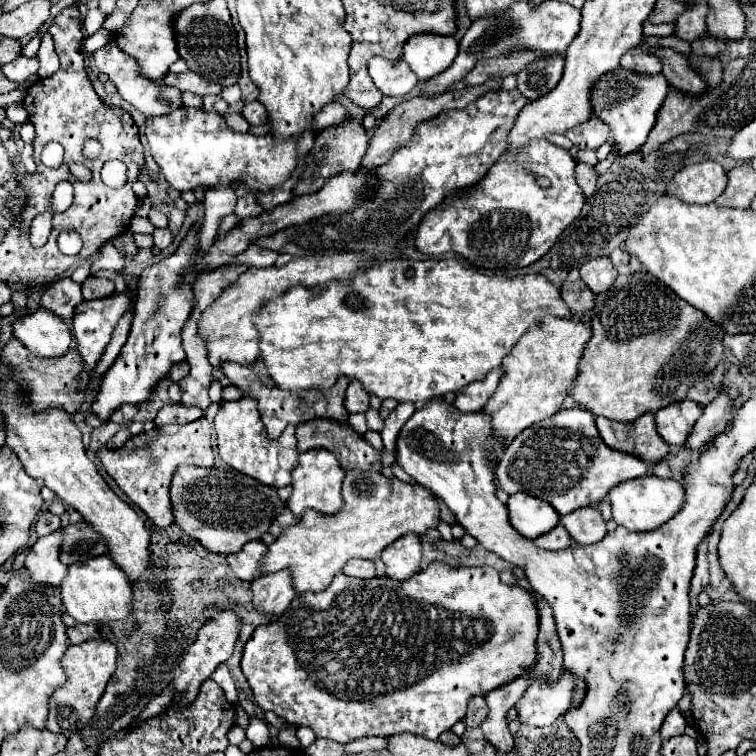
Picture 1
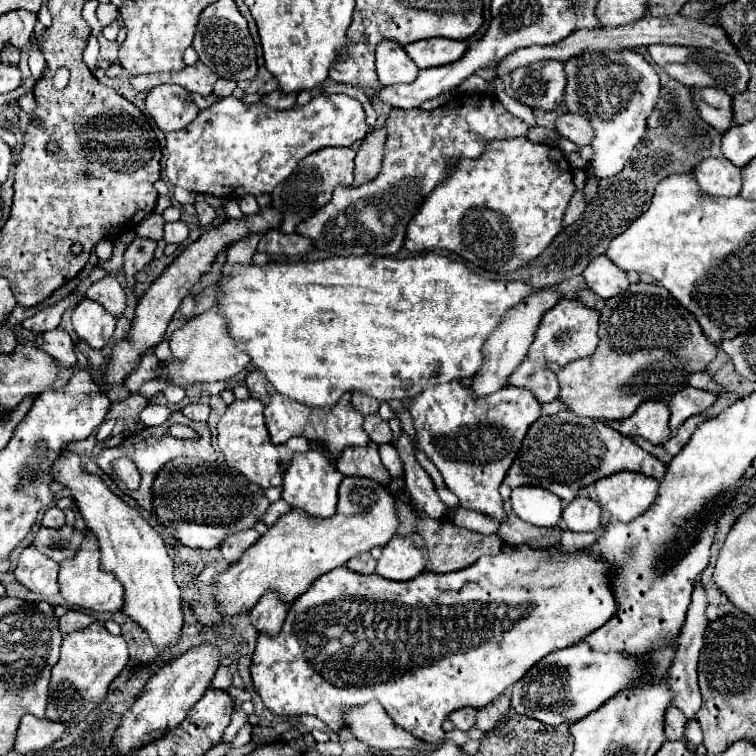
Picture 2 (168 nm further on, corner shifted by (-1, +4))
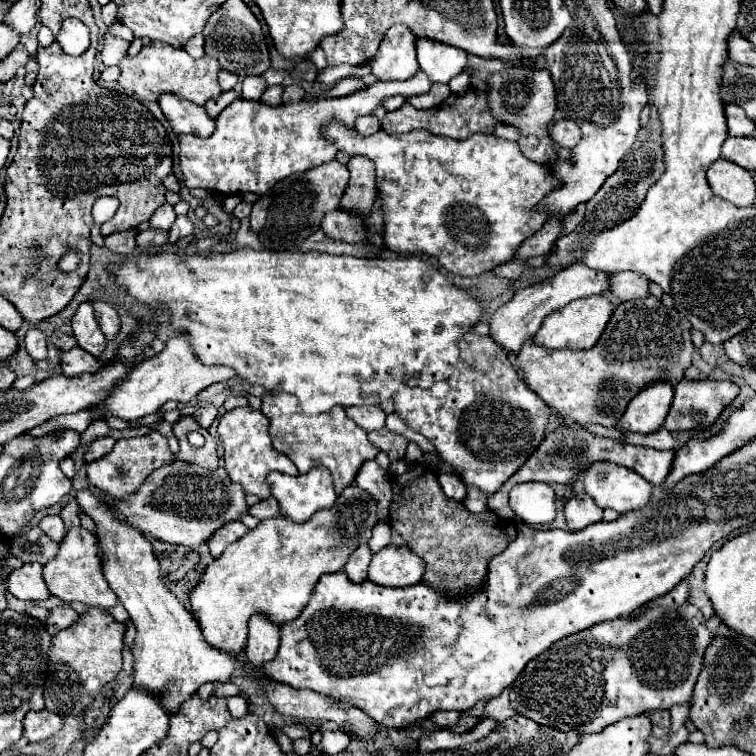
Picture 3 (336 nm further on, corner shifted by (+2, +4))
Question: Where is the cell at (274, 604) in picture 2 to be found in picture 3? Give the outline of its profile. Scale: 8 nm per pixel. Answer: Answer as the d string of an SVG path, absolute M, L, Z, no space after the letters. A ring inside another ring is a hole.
M260 614L252 616L250 632L248 632L248 646L246 646L248 660L254 666L272 662L272 658L278 652L278 644L280 644L278 626L274 626L266 616L262 616L262 618L260 618Z

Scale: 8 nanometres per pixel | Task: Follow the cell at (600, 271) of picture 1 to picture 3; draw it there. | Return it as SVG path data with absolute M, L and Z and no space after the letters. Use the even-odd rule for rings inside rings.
M618 272L612 274L612 294L620 300L638 300L650 296L650 280L644 274L636 272Z

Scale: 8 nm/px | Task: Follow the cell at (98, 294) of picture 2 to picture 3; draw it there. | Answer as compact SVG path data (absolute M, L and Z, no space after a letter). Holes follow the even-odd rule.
M94 300L94 312L96 312L96 320L100 324L100 330L104 332L106 340L114 340L120 332L120 316L114 310L112 304L104 302L104 300Z

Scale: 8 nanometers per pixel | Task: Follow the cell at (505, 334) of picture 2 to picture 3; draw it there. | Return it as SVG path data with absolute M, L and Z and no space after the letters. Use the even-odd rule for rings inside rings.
M572 264L572 266L568 266L568 270L558 270L552 278L544 280L542 284L534 284L534 286L518 290L508 304L504 304L500 310L494 312L494 316L490 320L490 336L500 346L504 346L506 352L518 352L520 346L524 344L524 340L538 332L542 320L550 312L560 310L562 306L566 306L572 300L588 298L594 294L604 294L608 290L610 290L610 274L592 270L584 264Z

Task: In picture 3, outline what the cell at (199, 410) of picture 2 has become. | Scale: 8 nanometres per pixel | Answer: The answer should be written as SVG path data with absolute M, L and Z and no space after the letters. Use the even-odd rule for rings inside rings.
M202 406L194 412L194 420L202 426L202 428L210 428L210 424L216 420L218 416L218 408L216 406Z

